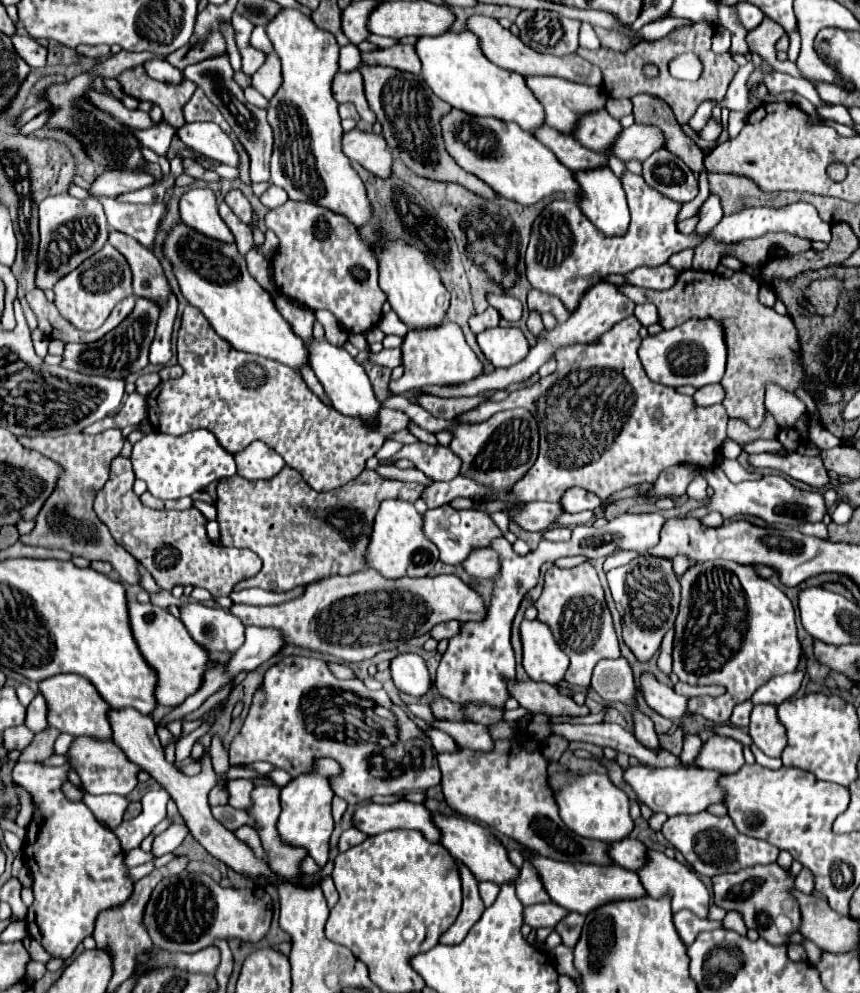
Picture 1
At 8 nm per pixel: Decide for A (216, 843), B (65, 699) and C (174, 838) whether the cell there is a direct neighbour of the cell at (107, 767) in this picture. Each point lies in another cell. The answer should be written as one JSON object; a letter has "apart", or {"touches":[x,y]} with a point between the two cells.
{"A":{"touches":[125,754]},"B":{"touches":[93,737]},"C":"apart"}

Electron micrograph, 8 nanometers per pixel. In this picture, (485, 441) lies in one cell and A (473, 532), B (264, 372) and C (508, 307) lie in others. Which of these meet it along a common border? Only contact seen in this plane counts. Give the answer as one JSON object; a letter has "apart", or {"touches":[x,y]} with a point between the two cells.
{"A":"apart","B":{"touches":[398,409]},"C":"apart"}

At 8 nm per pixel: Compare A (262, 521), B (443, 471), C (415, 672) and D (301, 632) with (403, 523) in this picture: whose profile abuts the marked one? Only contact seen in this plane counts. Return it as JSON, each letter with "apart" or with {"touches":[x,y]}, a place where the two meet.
{"A":{"touches":[373,523]},"B":"apart","C":"apart","D":{"touches":[396,577]}}

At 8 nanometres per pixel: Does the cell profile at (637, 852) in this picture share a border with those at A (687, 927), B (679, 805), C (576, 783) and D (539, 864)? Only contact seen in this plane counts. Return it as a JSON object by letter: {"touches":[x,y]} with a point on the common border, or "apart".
{"A":"apart","B":"apart","C":{"touches":[619,840]},"D":{"touches":[624,867]}}

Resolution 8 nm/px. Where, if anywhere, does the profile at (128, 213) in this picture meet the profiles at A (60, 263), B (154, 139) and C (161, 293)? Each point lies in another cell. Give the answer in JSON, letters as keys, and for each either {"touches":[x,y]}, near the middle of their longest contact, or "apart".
{"A":{"touches":[103,209]},"B":"apart","C":{"touches":[131,237]}}

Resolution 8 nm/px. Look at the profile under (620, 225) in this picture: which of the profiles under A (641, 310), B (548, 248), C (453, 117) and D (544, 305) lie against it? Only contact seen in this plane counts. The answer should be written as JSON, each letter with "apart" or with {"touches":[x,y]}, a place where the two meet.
{"A":"apart","B":{"touches":[599,229]},"C":{"touches":[578,184]},"D":"apart"}

